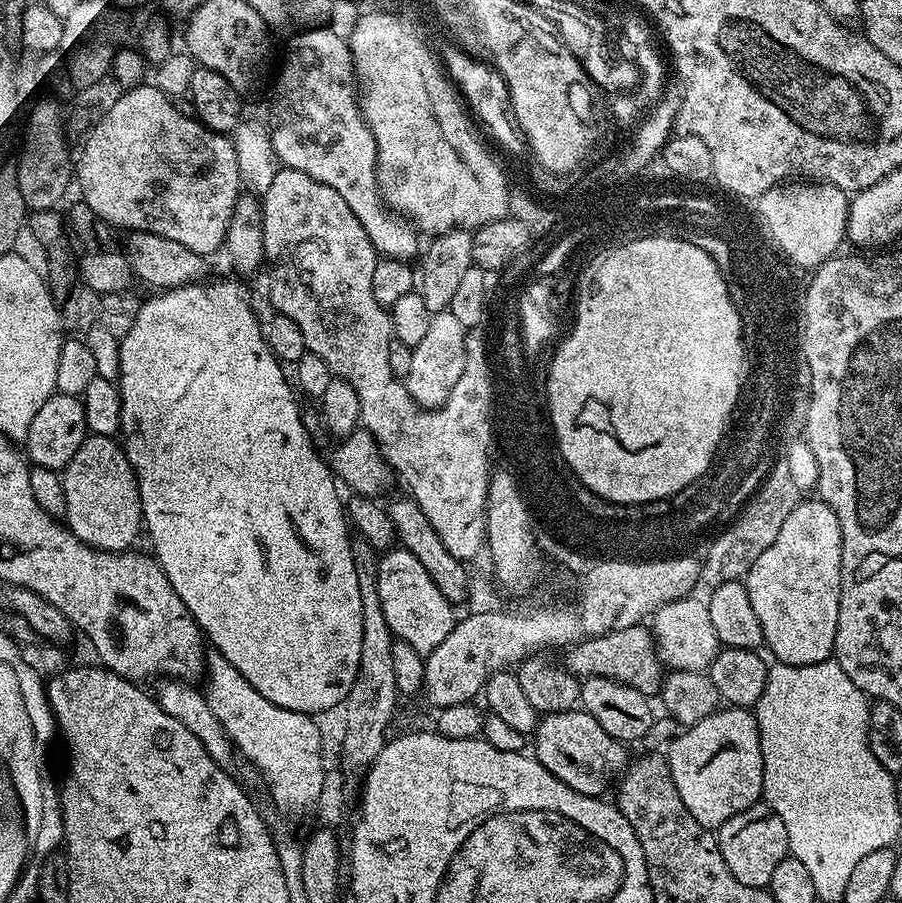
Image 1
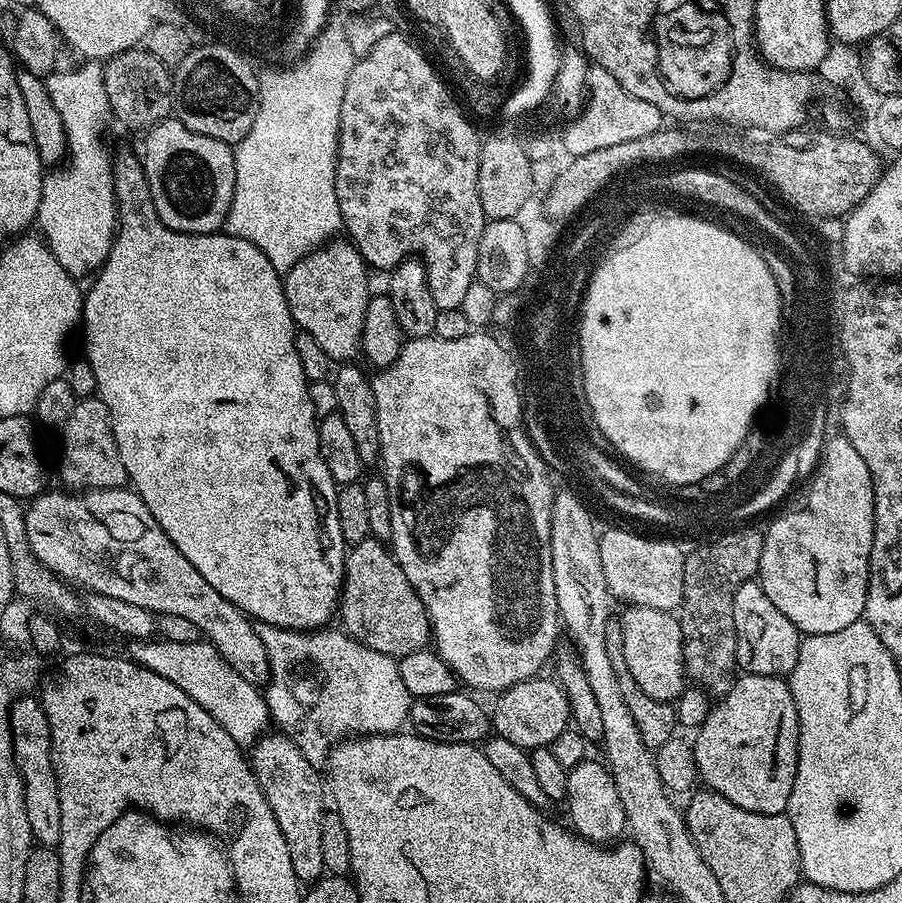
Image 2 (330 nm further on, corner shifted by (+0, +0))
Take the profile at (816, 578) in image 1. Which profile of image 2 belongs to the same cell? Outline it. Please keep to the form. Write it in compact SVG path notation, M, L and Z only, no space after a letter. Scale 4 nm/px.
M842 434L828 436L825 439L825 450L819 456L819 464L811 476L812 485L808 488L808 497L804 500L804 508L798 509L797 512L788 512L785 516L778 517L772 525L770 523L767 525L758 573L758 583L762 586L762 590L766 590L770 602L774 602L774 606L778 606L778 610L782 610L782 614L786 614L786 618L790 618L790 622L794 622L794 626L804 636L834 634L834 630L843 630L845 626L850 626L850 622L863 617L866 606L866 590L868 589L868 571L870 570L870 550L874 542L874 490L872 489L870 470L866 470L866 462L862 458L862 454L858 454L858 450L854 450L851 442Z

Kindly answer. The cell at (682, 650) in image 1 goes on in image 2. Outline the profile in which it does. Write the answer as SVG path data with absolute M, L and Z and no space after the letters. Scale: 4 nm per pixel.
M612 528L609 532L601 531L600 553L602 554L602 574L606 574L606 586L617 601L625 600L625 605L650 606L654 610L675 613L684 597L684 559L685 553L680 553L681 545L674 543L669 547L662 544L658 538L639 536L636 532L623 532L620 528Z

